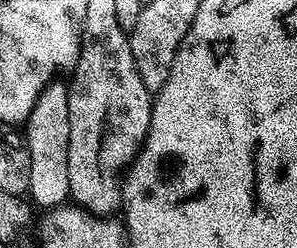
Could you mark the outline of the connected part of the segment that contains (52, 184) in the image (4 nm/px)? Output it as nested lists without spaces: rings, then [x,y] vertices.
[[[52,83],[43,90],[42,95],[37,99],[37,103],[33,107],[33,111],[27,116],[25,122],[25,136],[27,138],[27,146],[29,147],[29,187],[27,193],[29,194],[30,200],[34,202],[36,206],[40,205],[40,210],[46,211],[49,209],[56,208],[68,200],[71,196],[69,191],[69,99],[67,98],[68,86],[66,84],[59,85],[60,83]]]

